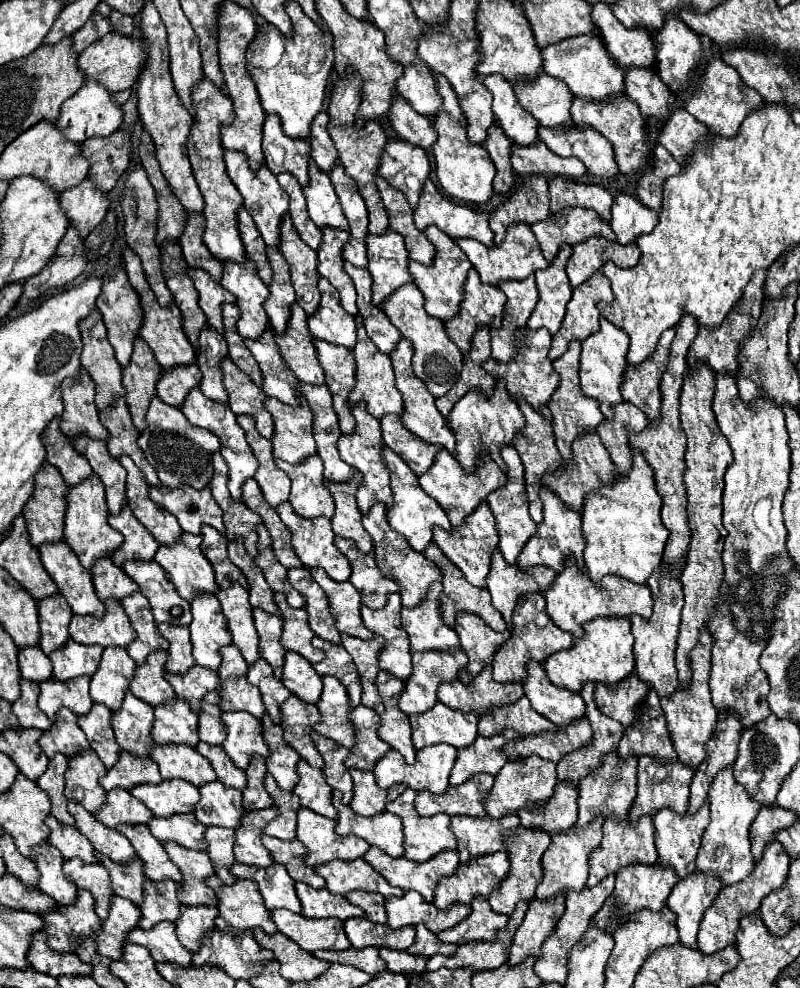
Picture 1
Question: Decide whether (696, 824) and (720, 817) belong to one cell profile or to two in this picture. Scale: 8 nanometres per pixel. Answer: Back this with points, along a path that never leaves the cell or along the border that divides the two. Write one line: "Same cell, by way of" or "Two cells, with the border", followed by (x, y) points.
Two cells, with the border (696, 872), (696, 858), (703, 838), (703, 833), (705, 833), (707, 827), (710, 825), (710, 809), (708, 800)

